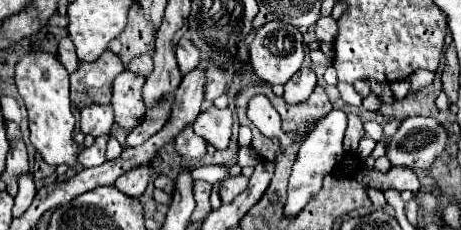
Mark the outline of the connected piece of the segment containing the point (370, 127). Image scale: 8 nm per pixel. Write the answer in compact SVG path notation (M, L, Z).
M367 120L367 122L363 122L363 128L365 128L365 132L367 132L369 138L373 138L375 142L383 142L385 148L389 148L389 140L391 140L391 138L383 134L383 128L381 128L375 120Z

